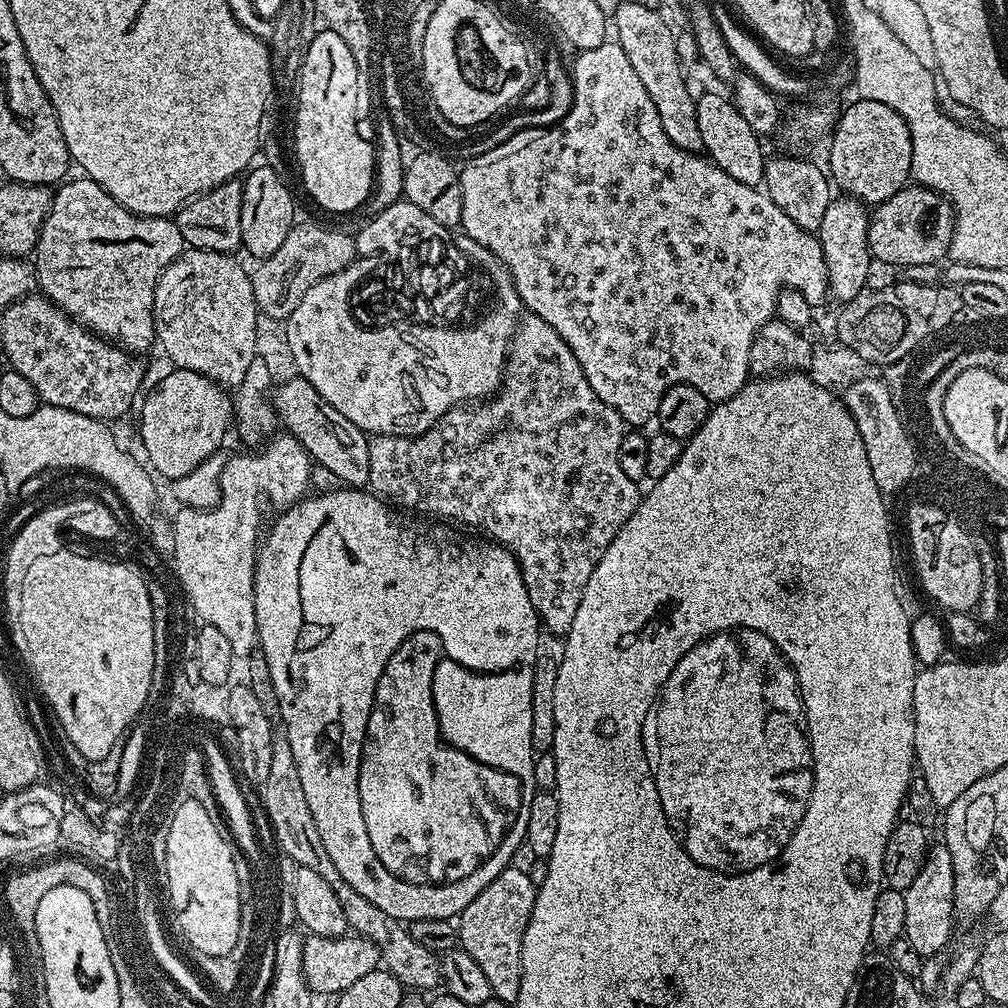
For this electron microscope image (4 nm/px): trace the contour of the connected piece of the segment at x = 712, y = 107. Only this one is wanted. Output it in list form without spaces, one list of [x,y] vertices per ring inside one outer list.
[[[708,92],[705,96],[702,94],[696,96],[696,109],[698,110],[698,130],[702,130],[702,142],[707,159],[717,164],[726,174],[730,174],[734,182],[742,182],[751,188],[763,185],[766,155],[764,156],[763,150],[760,149],[761,137],[757,136],[749,123],[742,118],[742,114],[735,108],[733,101],[727,95],[724,97],[716,92]]]

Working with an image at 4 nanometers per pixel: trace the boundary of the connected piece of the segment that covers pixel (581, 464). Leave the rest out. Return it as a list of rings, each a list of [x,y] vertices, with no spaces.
[[[528,314],[517,323],[516,332],[508,346],[508,363],[504,365],[502,383],[491,399],[487,402],[473,403],[471,406],[451,408],[445,416],[438,418],[434,427],[420,436],[374,436],[369,439],[370,476],[367,487],[381,500],[393,505],[401,504],[396,505],[401,509],[413,508],[416,512],[429,512],[432,518],[439,518],[444,522],[469,524],[472,528],[481,528],[484,531],[481,533],[487,534],[495,543],[508,549],[518,562],[520,573],[526,582],[526,590],[530,594],[530,602],[536,607],[536,614],[540,617],[543,627],[547,631],[549,628],[554,635],[563,637],[574,622],[574,614],[578,614],[578,602],[582,602],[582,590],[586,590],[586,582],[590,582],[594,566],[598,566],[602,554],[606,554],[606,546],[614,542],[626,518],[630,518],[630,514],[634,514],[634,510],[640,504],[641,485],[626,478],[626,474],[622,474],[622,466],[618,466],[618,446],[625,431],[624,419],[613,408],[606,406],[606,402],[602,402],[602,398],[598,398],[594,390],[590,390],[590,382],[586,382],[586,374],[582,366],[578,366],[578,358],[574,358],[570,346],[562,342],[558,330],[554,330],[550,322],[542,322],[542,318]]]

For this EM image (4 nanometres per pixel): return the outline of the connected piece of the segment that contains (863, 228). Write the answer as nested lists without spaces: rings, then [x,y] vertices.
[[[837,195],[826,206],[826,214],[822,218],[822,226],[818,233],[822,254],[826,258],[826,274],[831,299],[847,302],[869,287],[868,275],[872,272],[874,261],[868,249],[868,217],[869,209],[855,196]]]

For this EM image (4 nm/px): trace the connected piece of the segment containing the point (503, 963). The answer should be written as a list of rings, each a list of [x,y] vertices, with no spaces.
[[[509,866],[502,869],[498,878],[490,881],[482,890],[482,894],[478,894],[474,898],[474,902],[470,902],[470,906],[466,906],[466,910],[462,910],[458,917],[459,947],[464,948],[466,954],[470,954],[470,958],[474,958],[474,962],[478,962],[482,974],[486,974],[487,980],[490,981],[493,997],[510,1006],[515,1005],[518,990],[522,986],[522,938],[526,934],[526,926],[530,922],[530,914],[534,910],[537,889],[537,886],[528,877],[527,871],[523,867],[521,869],[516,867]]]

